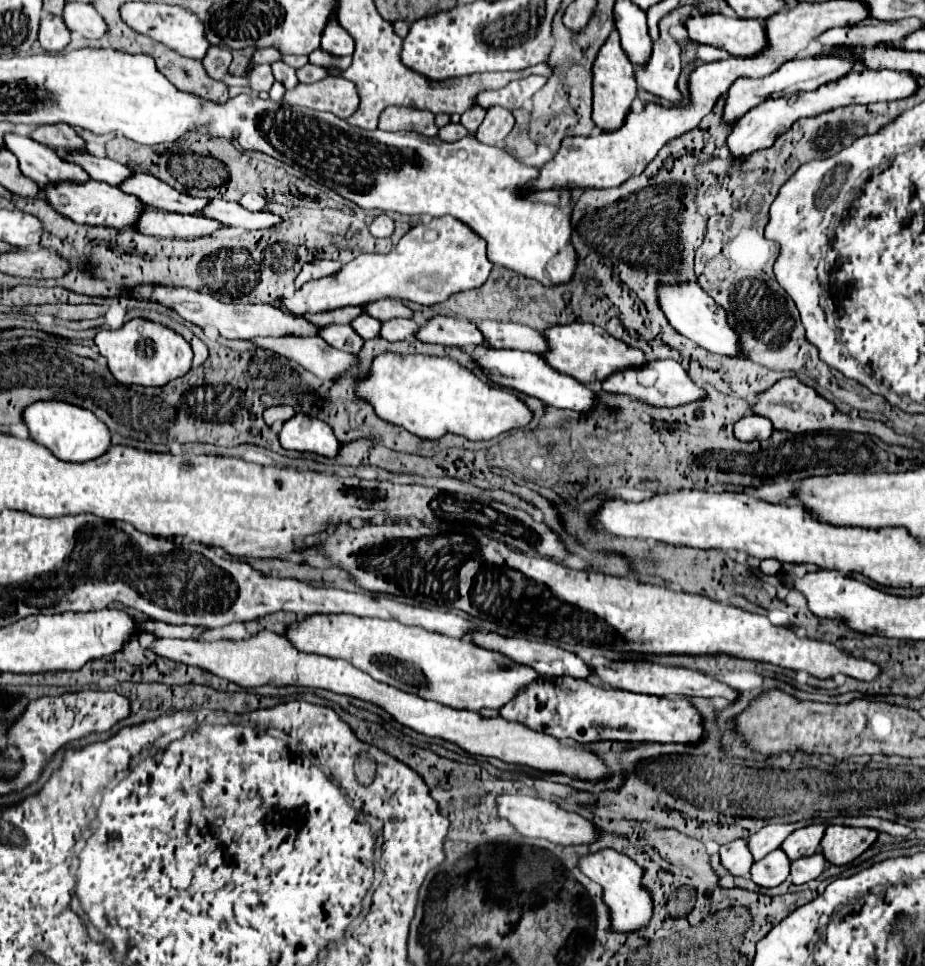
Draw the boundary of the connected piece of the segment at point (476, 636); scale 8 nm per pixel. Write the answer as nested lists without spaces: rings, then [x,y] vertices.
[[[472,630],[470,632],[470,638],[474,644],[482,646],[482,648],[488,648],[488,650],[496,650],[496,652],[502,652],[504,656],[508,656],[510,660],[518,660],[522,664],[528,664],[532,666],[538,674],[542,676],[574,676],[574,678],[590,678],[592,676],[592,670],[584,664],[582,658],[562,650],[562,648],[556,648],[556,646],[550,646],[550,644],[544,644],[544,642],[532,642],[532,640],[526,640],[526,638],[508,638],[508,636],[500,636],[496,632],[484,632],[484,630]]]

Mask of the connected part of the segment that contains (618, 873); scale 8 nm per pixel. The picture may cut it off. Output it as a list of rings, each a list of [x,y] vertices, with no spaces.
[[[612,848],[598,850],[594,854],[586,854],[580,858],[580,870],[594,880],[596,884],[602,886],[602,902],[608,906],[610,912],[610,932],[618,934],[630,934],[646,928],[654,914],[654,904],[652,904],[652,894],[646,886],[642,886],[642,868],[626,854],[616,852]]]

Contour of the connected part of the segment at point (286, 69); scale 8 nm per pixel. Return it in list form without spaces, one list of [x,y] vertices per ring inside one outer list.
[[[278,60],[278,62],[272,64],[272,72],[274,72],[274,78],[276,78],[278,82],[282,82],[286,88],[294,88],[294,84],[298,84],[296,70],[290,68],[288,64],[284,64],[282,60]]]

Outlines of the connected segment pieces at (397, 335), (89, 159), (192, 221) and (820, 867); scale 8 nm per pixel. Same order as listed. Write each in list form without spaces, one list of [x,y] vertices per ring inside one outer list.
[[[400,318],[400,320],[388,320],[382,324],[382,338],[390,340],[390,342],[396,342],[396,340],[410,340],[416,336],[418,332],[418,324],[414,320],[406,320],[406,318]]]
[[[68,154],[66,160],[74,160],[76,164],[80,164],[94,180],[106,182],[110,186],[120,186],[124,180],[130,178],[130,168],[110,160],[110,158],[96,158],[92,154]]]
[[[146,208],[146,212],[142,212],[142,220],[138,220],[136,230],[160,238],[198,238],[210,236],[220,228],[224,228],[222,222],[200,214],[174,214]]]
[[[816,852],[816,854],[812,854],[812,856],[794,860],[794,862],[792,862],[790,878],[792,878],[794,884],[806,884],[806,882],[818,878],[818,876],[824,872],[824,866],[826,866],[824,854],[822,854],[822,852]]]

